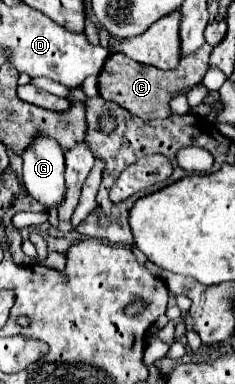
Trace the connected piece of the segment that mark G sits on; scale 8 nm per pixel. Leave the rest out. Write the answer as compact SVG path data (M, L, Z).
M35 139L23 153L23 183L45 211L55 211L65 197L65 157L55 139Z

